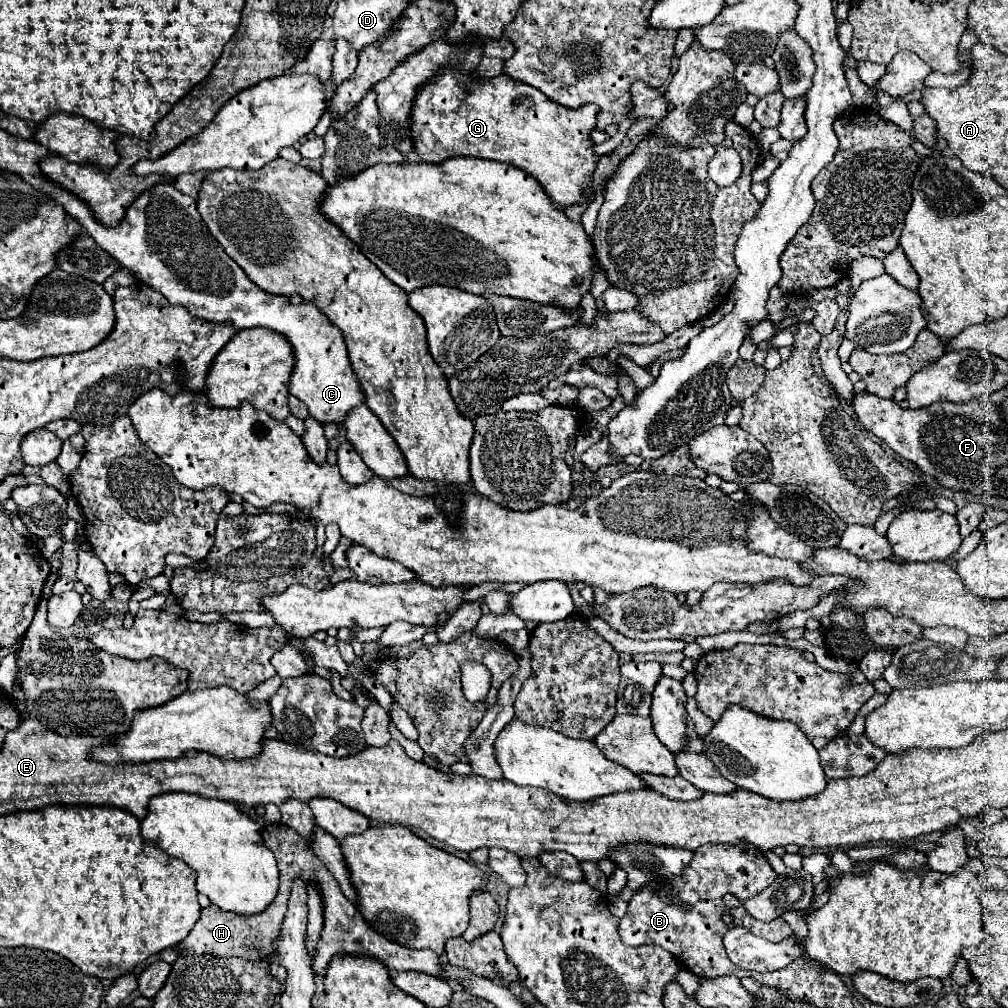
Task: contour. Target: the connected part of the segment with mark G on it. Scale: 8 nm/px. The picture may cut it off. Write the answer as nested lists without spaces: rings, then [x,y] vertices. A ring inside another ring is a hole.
[[[443,69],[443,73],[435,77],[435,81],[423,85],[423,89],[419,89],[417,93],[411,113],[411,129],[415,141],[413,145],[415,153],[425,163],[443,163],[451,157],[477,157],[519,167],[543,185],[553,203],[565,209],[569,205],[587,203],[589,197],[585,191],[591,191],[591,199],[595,199],[593,173],[597,169],[599,157],[593,153],[595,145],[591,141],[591,131],[597,127],[597,113],[599,109],[591,103],[579,109],[563,107],[551,101],[539,89],[529,87],[521,81],[513,81],[507,75],[499,75],[491,81],[481,81],[473,75],[459,75],[453,69]]]

